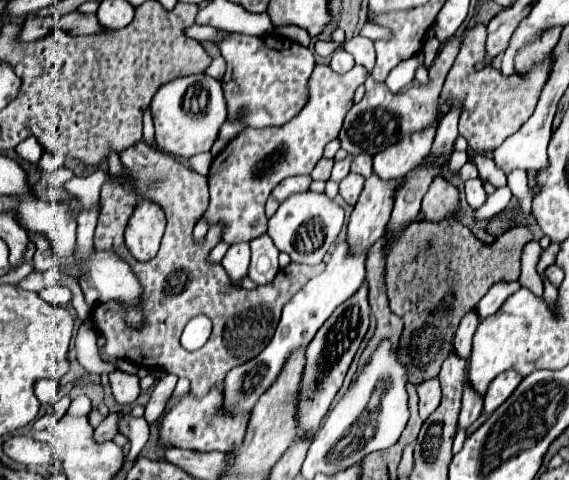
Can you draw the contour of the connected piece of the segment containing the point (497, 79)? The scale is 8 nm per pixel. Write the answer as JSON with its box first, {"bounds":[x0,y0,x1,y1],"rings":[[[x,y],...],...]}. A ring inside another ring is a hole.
{"bounds":[441,23,553,153],"rings":[[[475,23],[473,27],[467,27],[463,31],[459,55],[447,73],[441,89],[441,99],[451,101],[449,109],[461,105],[459,133],[467,141],[471,141],[471,149],[487,153],[499,147],[509,135],[513,135],[513,131],[517,131],[525,123],[525,119],[529,119],[529,115],[533,115],[537,99],[541,97],[541,87],[545,87],[545,79],[549,79],[553,51],[547,55],[545,61],[535,63],[525,75],[513,73],[507,77],[491,63],[489,67],[475,71],[475,63],[481,63],[481,59],[485,59],[485,35],[487,27],[483,23]]]}

